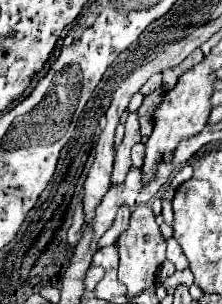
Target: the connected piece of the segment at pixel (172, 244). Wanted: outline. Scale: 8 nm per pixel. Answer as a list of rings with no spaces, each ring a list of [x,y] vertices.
[[[171,237],[166,240],[166,245],[166,259],[172,261],[176,265],[176,269],[188,269],[188,261],[186,261],[186,257],[184,257],[184,253],[182,253],[178,242]]]

